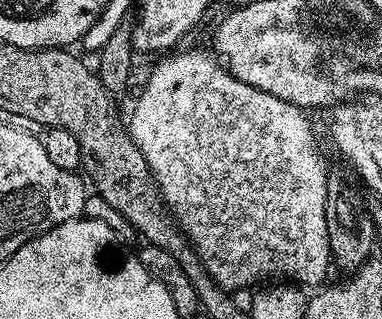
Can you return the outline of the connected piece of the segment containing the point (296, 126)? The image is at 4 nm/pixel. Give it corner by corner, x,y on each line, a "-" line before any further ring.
209,50
206,51
182,51
177,53
167,54
154,67
154,72
146,79
146,84
142,87
142,92
138,95
138,100
134,103
134,112
131,113
130,119
128,118
128,130
130,138
134,140
136,146
140,149
140,153
144,153
144,161
148,161
150,172
154,175
154,180
158,183
158,193
162,197
163,203
166,204
166,210
173,215
174,220
178,226
182,228
187,240
193,243
194,251
198,254
203,267
206,268
207,275
215,279
221,287
227,289
235,289
234,287
246,287
249,283
257,284
259,281
266,281
269,275
278,275
274,277
281,277
286,281
293,281
298,285
305,285
307,288
314,289
323,282
322,278
325,277
329,271
332,271
332,260
330,257
330,246
328,245
328,229
326,228
326,181
328,178
328,170
326,171
326,163
322,160
322,155
318,152
318,143
314,140
314,131
310,128
310,123
306,120
307,112
301,107
292,105
288,101
280,101
280,97
272,97
272,93
264,93
260,89
256,89
252,85
248,85
244,81
240,81
233,73
226,70
225,66

